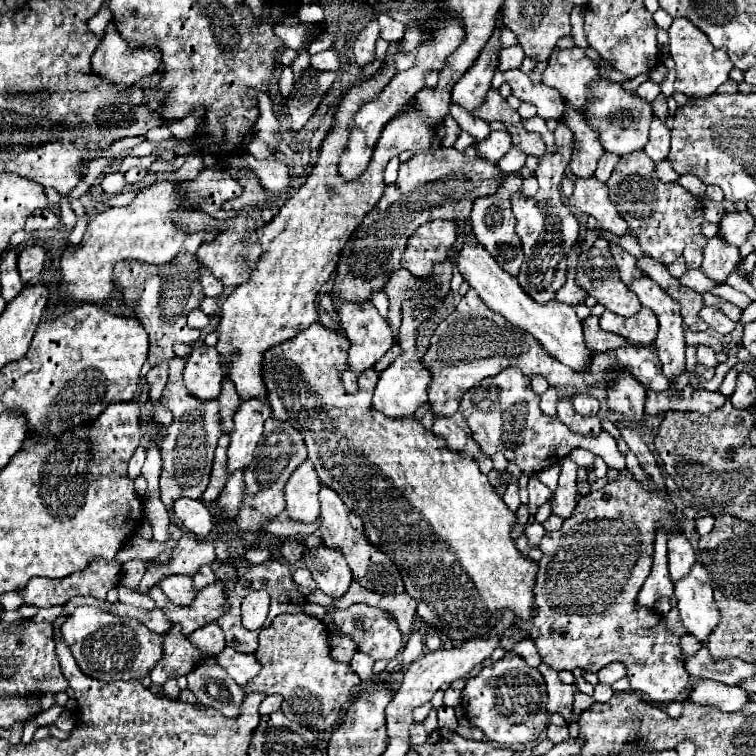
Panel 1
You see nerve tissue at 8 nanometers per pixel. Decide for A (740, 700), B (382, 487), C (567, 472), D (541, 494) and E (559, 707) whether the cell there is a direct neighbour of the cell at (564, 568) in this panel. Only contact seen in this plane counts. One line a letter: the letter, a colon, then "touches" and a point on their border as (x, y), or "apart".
A: touches (689, 691)
B: touches (534, 596)
C: touches (573, 510)
D: apart
E: touches (550, 667)

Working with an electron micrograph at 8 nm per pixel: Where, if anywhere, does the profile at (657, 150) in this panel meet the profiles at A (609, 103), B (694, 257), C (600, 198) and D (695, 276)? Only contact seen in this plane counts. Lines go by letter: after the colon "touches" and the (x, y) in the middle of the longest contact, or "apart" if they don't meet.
A: touches (649, 132)
B: apart
C: apart
D: apart

